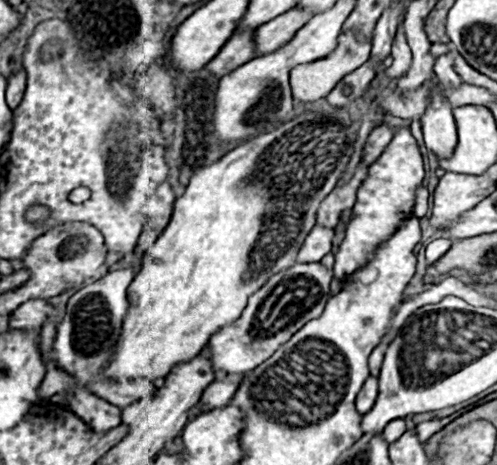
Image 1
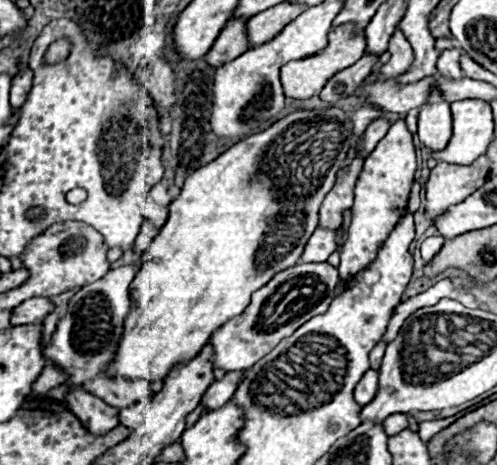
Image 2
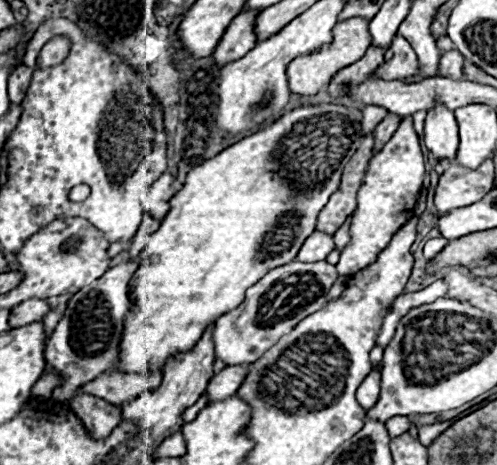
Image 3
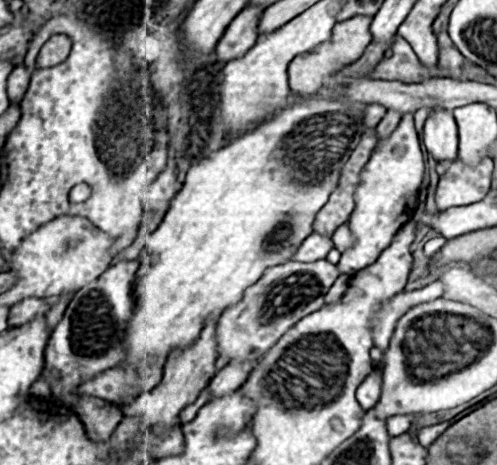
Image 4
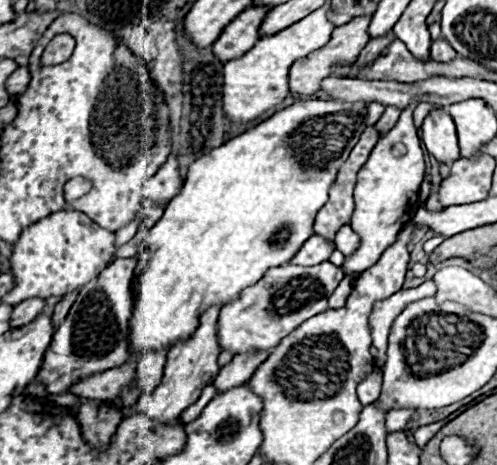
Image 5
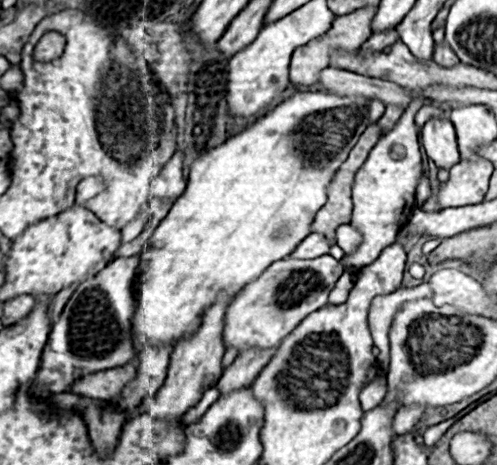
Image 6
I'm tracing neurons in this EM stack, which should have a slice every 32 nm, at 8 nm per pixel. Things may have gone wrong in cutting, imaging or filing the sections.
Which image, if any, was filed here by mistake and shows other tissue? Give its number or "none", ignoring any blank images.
none

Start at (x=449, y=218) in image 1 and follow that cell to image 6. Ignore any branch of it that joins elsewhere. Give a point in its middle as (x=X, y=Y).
(x=469, y=183)

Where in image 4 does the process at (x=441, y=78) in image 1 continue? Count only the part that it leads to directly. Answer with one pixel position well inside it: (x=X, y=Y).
(x=450, y=59)

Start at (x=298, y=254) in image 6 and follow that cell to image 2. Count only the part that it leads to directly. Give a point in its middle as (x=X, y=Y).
(x=325, y=241)

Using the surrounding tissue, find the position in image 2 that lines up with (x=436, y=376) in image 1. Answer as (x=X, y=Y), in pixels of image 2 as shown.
(x=437, y=376)

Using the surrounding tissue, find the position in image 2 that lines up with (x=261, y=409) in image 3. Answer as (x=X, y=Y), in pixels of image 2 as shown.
(x=258, y=410)

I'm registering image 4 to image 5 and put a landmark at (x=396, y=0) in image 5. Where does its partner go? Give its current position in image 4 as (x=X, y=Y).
(x=401, y=0)

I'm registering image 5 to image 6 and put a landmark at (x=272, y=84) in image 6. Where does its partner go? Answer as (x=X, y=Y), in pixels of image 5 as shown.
(x=271, y=91)

